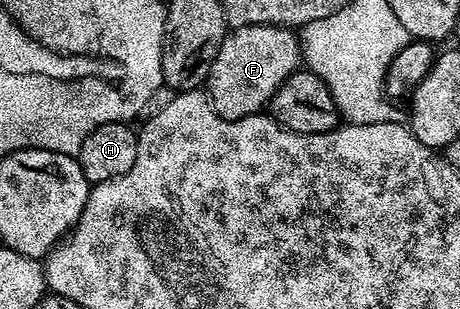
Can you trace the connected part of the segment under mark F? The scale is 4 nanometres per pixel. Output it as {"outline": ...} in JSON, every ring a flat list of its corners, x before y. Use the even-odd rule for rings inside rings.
{"outline":[[250,24,249,26,241,26,240,28,231,28,227,37,221,42,221,50,217,50,217,58,213,58,213,66,207,75,205,91,211,100,211,104,217,110,217,114,221,114,221,118,226,120,240,120,246,116,258,116,270,105,274,94,284,82,289,79,294,72,300,71,301,68,301,40,292,29,285,28,277,24]]}

